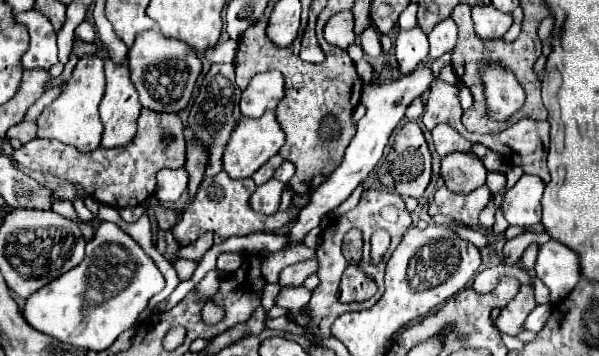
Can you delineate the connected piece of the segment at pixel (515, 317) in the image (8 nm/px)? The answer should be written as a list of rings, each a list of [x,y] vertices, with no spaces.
[[[522,285],[520,293],[502,309],[500,317],[496,319],[496,327],[502,333],[508,335],[518,335],[522,331],[522,325],[528,317],[528,313],[536,307],[534,301],[534,289],[530,285]]]

